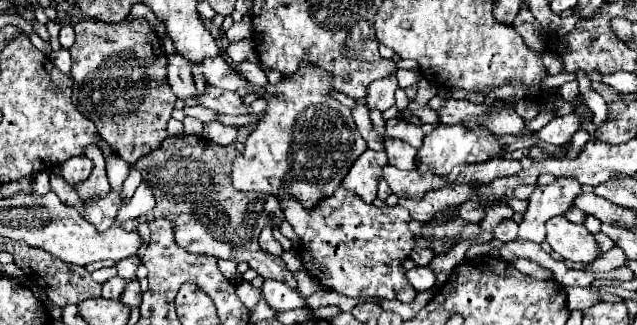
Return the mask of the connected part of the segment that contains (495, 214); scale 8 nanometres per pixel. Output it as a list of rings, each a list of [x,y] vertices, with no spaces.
[[[494,200],[486,207],[486,215],[480,225],[492,232],[498,222],[512,218],[513,214],[514,210],[504,200]]]

